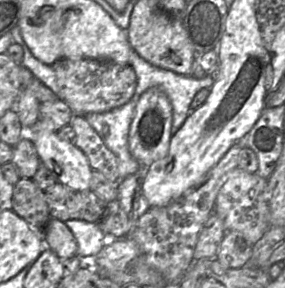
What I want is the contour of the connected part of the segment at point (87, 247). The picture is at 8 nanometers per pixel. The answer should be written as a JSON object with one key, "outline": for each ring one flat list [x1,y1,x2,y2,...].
{"outline":[[74,219,64,223,75,236,77,255,86,261,97,256,106,243,117,239,117,237,105,234,98,223]]}

